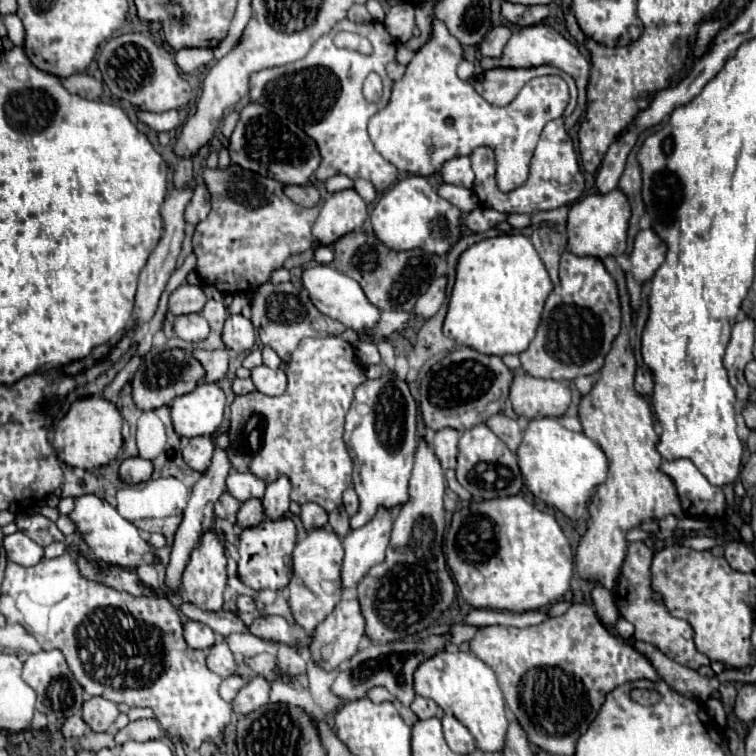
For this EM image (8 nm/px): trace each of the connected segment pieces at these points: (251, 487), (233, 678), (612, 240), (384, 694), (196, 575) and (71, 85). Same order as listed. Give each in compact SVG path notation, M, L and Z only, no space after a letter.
M232 471L228 475L228 491L238 499L238 501L248 501L252 497L262 497L266 489L266 481L256 477L254 473L240 473Z
M230 675L230 677L226 677L226 679L222 681L222 685L220 685L220 697L224 697L224 701L232 703L234 697L236 697L236 693L238 693L244 685L246 685L246 681L244 681L240 675Z
M614 189L606 195L586 195L576 201L568 213L568 251L576 253L576 257L598 257L604 259L608 255L622 255L626 251L626 231L628 231L630 207L628 199L620 189Z
M372 687L368 693L368 699L374 703L382 703L382 701L394 701L394 697L388 693L388 689L384 687Z
M220 529L204 531L198 539L198 545L190 553L190 561L182 575L182 589L184 589L186 597L192 603L196 603L200 609L206 609L206 611L222 609L222 593L228 583L226 563L228 563L228 559L224 553L224 533Z
M76 73L72 77L64 77L60 79L62 85L70 91L70 93L76 93L80 97L86 97L86 99L100 99L102 95L102 83L96 81L92 75L88 73Z

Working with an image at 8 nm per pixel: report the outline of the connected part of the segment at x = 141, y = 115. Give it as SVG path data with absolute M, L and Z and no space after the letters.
M134 107L138 119L148 125L150 129L154 129L156 133L162 131L172 131L178 127L178 113L176 111L164 111L164 113L152 113L152 111L142 111L138 107Z

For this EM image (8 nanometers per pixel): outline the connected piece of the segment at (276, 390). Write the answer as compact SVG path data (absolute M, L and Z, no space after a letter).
M266 365L254 367L252 381L264 395L282 395L286 391L286 373L282 369L270 369Z

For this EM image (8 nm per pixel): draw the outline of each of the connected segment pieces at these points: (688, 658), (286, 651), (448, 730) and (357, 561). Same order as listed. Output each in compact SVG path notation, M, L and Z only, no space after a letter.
M644 541L630 543L620 577L612 589L612 595L614 595L614 601L616 601L620 615L634 625L634 629L636 629L634 637L636 639L642 639L642 641L656 645L672 661L676 661L684 667L690 667L690 669L710 665L710 659L696 649L694 631L688 625L688 621L676 619L670 613L666 613L660 597L650 589L650 559L652 559L652 547L648 543L644 543Z
M280 645L278 667L292 677L306 673L306 661L300 657L300 653L294 647L288 647L288 645Z
M450 713L442 715L442 729L444 729L444 739L452 751L460 755L468 755L472 753L472 749L476 749L474 737L454 715Z
M380 509L376 517L360 529L350 531L344 539L344 565L342 565L342 589L356 587L366 577L368 569L384 561L384 551L390 541L390 511Z

